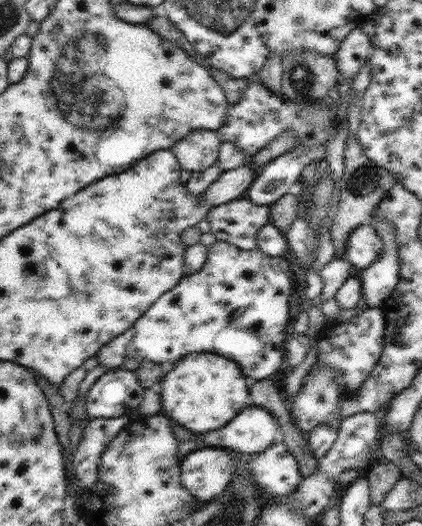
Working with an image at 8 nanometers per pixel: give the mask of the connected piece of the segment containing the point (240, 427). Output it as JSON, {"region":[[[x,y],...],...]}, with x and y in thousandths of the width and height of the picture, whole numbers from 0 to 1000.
{"region":[[[595,770],[581,774],[528,816],[472,823],[483,850],[545,852],[585,867],[640,852],[664,831],[654,793],[628,776]]]}

